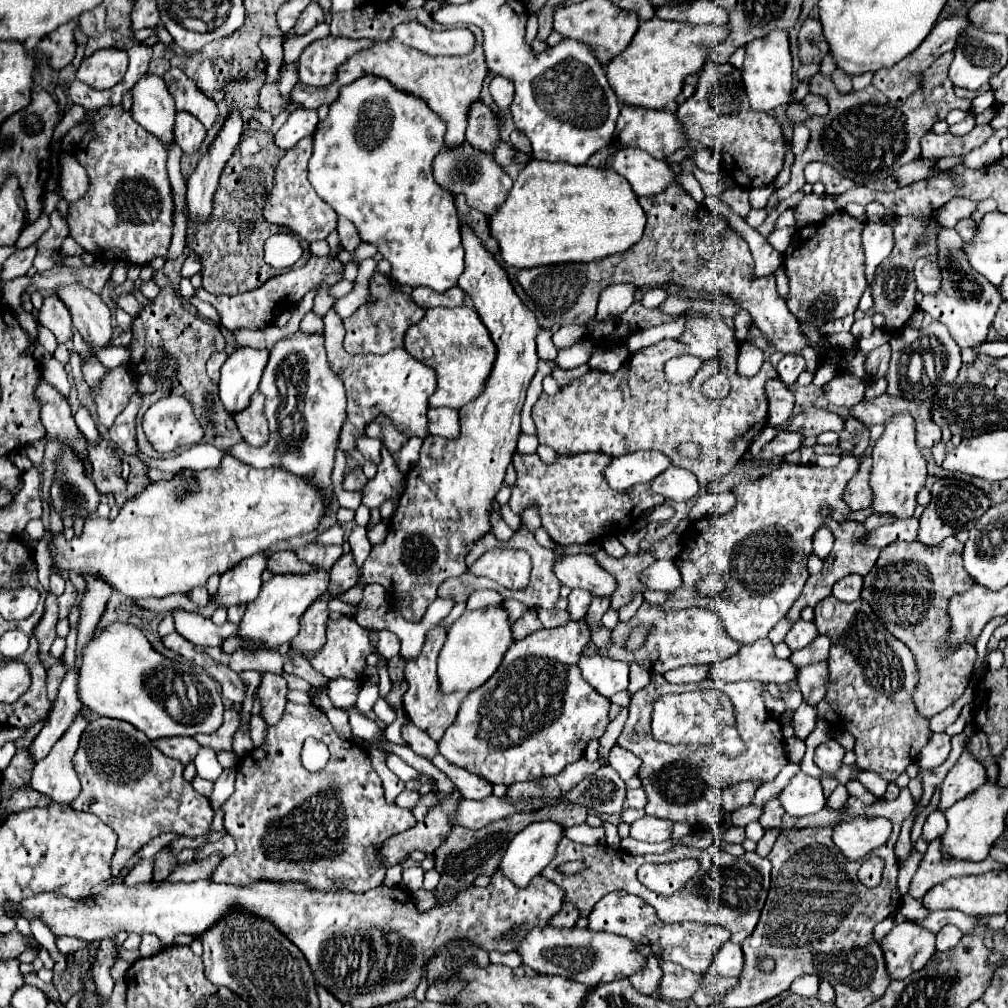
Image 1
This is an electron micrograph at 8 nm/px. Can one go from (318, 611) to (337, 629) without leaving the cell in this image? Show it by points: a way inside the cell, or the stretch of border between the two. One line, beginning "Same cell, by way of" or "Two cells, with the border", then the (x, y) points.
Two cells, with the border (308, 657), (311, 655), (315, 655), (315, 653), (318, 653), (324, 647), (324, 644), (326, 643), (326, 626), (327, 621), (329, 619)

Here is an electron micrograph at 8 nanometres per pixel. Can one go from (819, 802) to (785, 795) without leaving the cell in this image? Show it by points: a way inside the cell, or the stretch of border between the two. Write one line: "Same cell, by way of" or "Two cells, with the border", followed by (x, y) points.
Same cell, by way of (802, 801)

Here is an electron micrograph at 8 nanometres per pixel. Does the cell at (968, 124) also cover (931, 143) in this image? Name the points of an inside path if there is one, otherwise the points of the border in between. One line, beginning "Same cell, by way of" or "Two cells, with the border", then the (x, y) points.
Two cells, with the border (949, 132), (954, 134), (954, 136), (963, 136), (964, 134), (968, 134), (968, 132), (971, 132), (974, 129), (975, 125)

